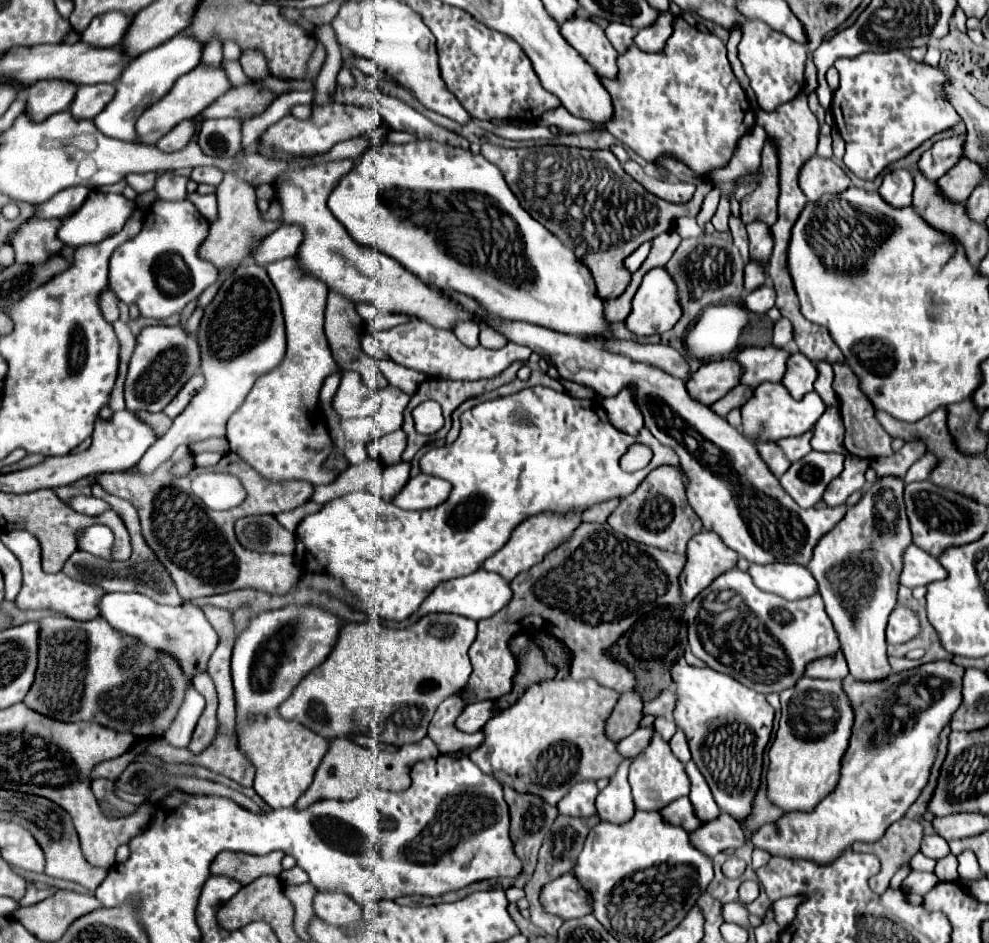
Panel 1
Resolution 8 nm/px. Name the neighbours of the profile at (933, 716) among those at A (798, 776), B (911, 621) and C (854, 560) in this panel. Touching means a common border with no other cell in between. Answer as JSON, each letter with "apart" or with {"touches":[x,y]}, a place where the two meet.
{"A":{"touches":[841,759]},"B":"apart","C":{"touches":[870,682]}}

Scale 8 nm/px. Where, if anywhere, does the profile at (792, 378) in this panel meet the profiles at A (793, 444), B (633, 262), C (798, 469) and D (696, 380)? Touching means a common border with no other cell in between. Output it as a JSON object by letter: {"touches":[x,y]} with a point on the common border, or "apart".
{"A":"apart","B":"apart","C":"apart","D":"apart"}

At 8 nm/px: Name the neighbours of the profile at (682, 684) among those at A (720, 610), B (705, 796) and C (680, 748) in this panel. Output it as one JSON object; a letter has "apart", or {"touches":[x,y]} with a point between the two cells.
{"A":{"touches":[736,680]},"B":{"touches":[707,784]},"C":{"touches":[686,739]}}

